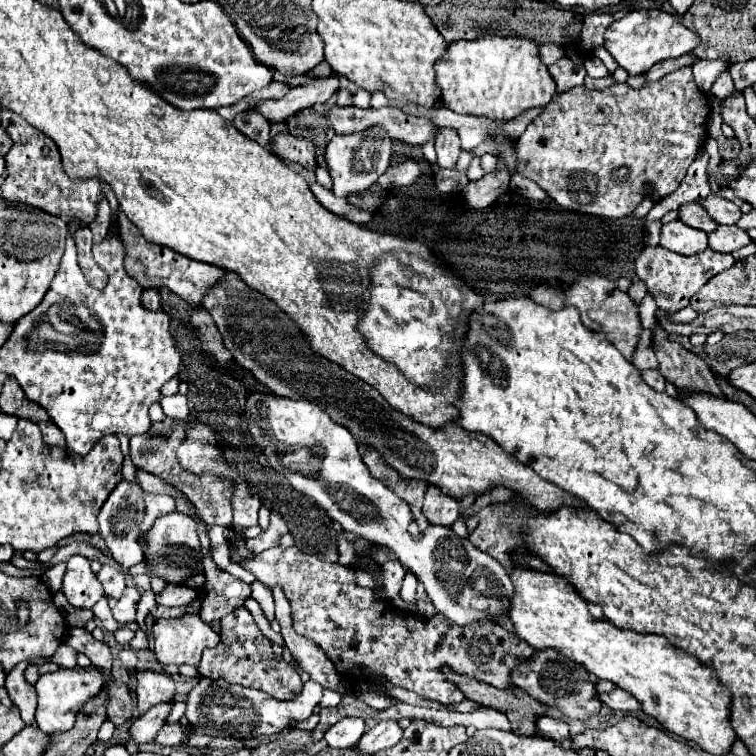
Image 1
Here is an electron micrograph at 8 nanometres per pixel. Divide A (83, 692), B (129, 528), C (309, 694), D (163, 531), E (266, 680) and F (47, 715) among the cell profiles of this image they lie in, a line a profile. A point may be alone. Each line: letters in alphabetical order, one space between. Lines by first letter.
A F
B
C
D
E

